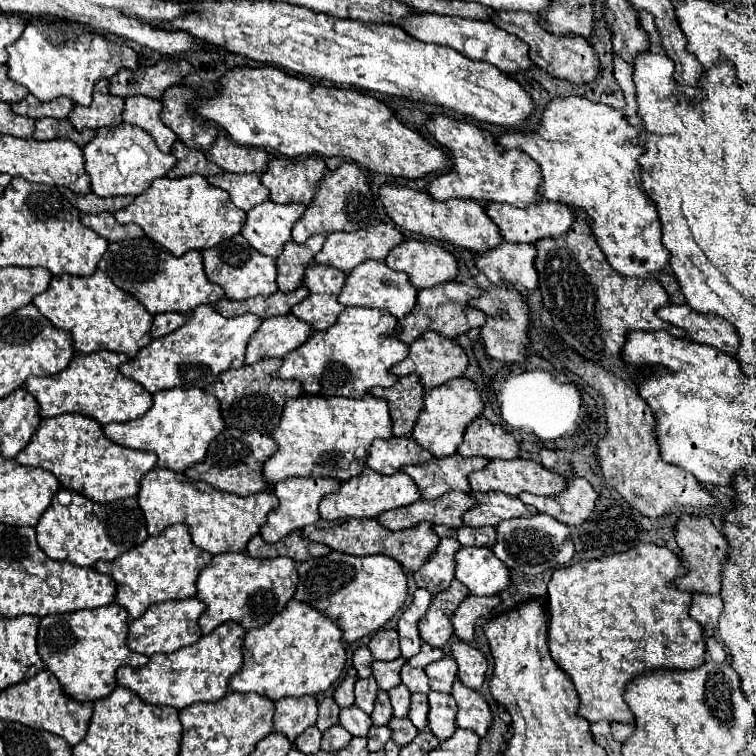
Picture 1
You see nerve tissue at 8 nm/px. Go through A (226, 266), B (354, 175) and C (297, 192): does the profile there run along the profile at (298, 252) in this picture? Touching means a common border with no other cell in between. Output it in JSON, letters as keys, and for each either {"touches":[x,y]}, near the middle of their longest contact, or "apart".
{"A":{"touches":[275,275]},"B":{"touches":[307,239]},"C":"apart"}

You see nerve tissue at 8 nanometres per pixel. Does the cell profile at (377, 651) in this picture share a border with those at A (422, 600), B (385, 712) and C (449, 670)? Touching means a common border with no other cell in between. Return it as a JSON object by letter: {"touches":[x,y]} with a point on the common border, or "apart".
{"A":{"touches":[398,642]},"B":"apart","C":"apart"}

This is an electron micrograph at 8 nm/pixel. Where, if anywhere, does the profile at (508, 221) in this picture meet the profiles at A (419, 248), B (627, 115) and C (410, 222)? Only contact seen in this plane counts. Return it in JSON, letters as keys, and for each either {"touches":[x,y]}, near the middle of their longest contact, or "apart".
{"A":"apart","B":{"touches":[555,201]},"C":{"touches":[492,221]}}

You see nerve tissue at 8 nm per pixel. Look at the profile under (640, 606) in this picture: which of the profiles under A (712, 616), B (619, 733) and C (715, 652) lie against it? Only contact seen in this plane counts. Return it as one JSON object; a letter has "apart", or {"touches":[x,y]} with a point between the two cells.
{"A":{"touches":[692,617]},"B":{"touches":[621,722]},"C":{"touches":[705,645]}}

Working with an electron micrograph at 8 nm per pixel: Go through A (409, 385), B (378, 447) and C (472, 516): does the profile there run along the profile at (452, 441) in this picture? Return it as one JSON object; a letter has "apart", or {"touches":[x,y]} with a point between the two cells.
{"A":{"touches":[418,413]},"B":{"touches":[422,446]},"C":"apart"}

